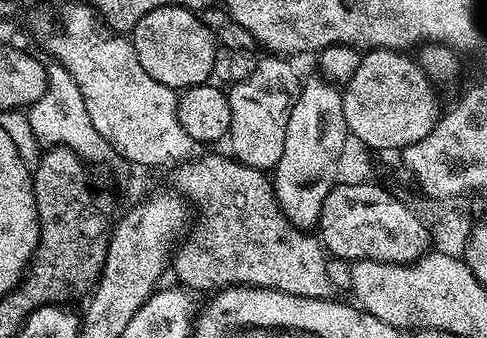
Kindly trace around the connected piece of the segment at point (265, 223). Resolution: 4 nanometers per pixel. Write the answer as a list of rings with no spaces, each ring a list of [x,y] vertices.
[[[196,155],[182,162],[178,192],[192,206],[199,208],[199,222],[190,230],[191,241],[184,240],[173,254],[173,273],[192,291],[218,291],[229,285],[252,285],[258,289],[285,291],[285,295],[330,298],[333,286],[327,270],[328,254],[314,232],[299,229],[284,215],[275,198],[272,178],[262,169],[243,165],[230,155]]]

